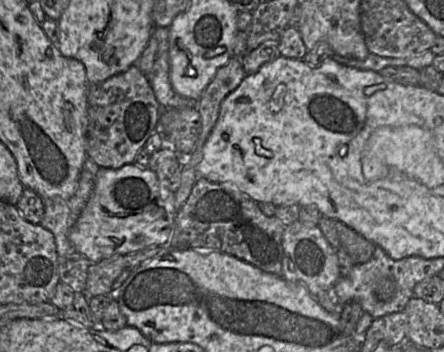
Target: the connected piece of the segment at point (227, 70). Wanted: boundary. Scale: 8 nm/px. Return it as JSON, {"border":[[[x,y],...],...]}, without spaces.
{"border":[[[231,57],[224,66],[217,70],[214,78],[196,102],[196,108],[201,116],[201,132],[196,148],[204,146],[218,119],[221,102],[240,85],[245,75],[241,58],[237,57]]]}

